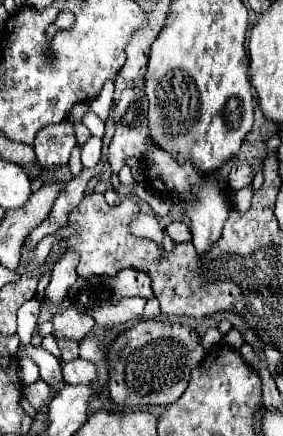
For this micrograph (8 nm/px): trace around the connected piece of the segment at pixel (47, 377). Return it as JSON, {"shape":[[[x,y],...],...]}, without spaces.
{"shape":[[[22,346],[18,348],[18,356],[26,356],[26,358],[32,358],[38,368],[40,368],[40,378],[44,382],[48,382],[50,386],[58,388],[62,384],[62,370],[58,366],[58,358],[54,358],[50,352],[46,352],[42,346]]]}

